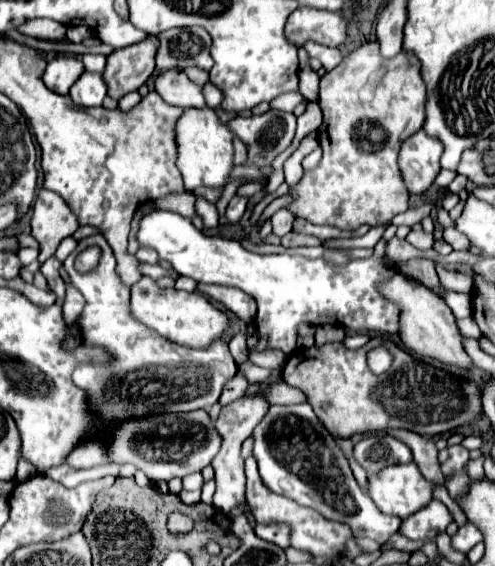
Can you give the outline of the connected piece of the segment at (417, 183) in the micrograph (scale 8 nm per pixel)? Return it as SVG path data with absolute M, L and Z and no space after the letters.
M425 130L409 136L399 152L399 166L403 182L411 194L423 194L439 174L439 158L443 144Z

